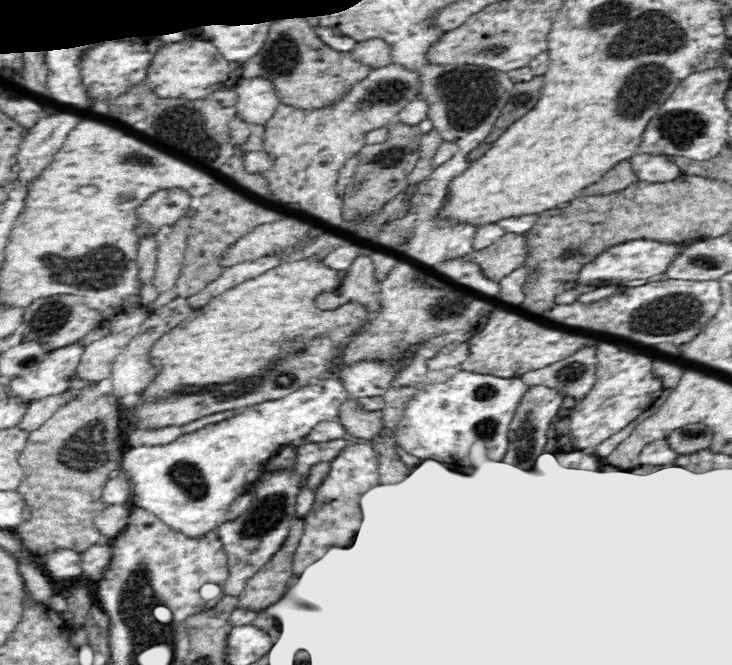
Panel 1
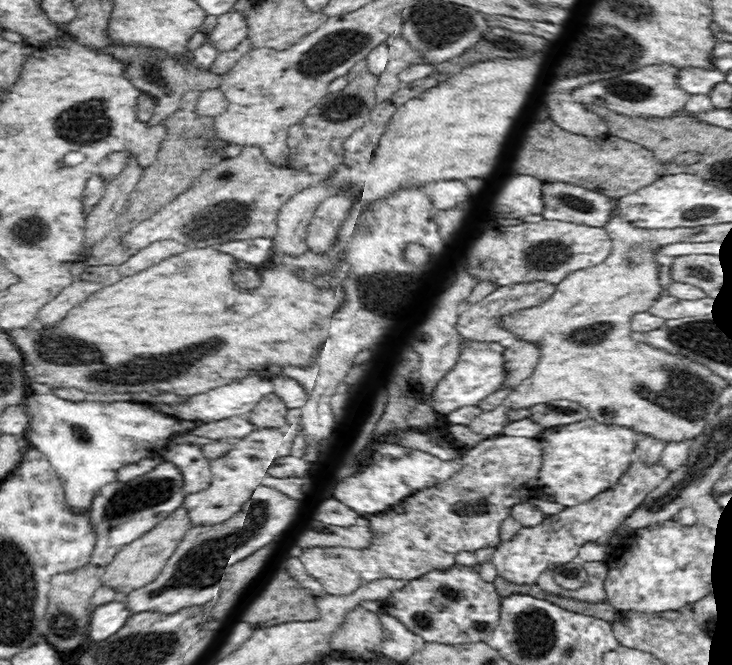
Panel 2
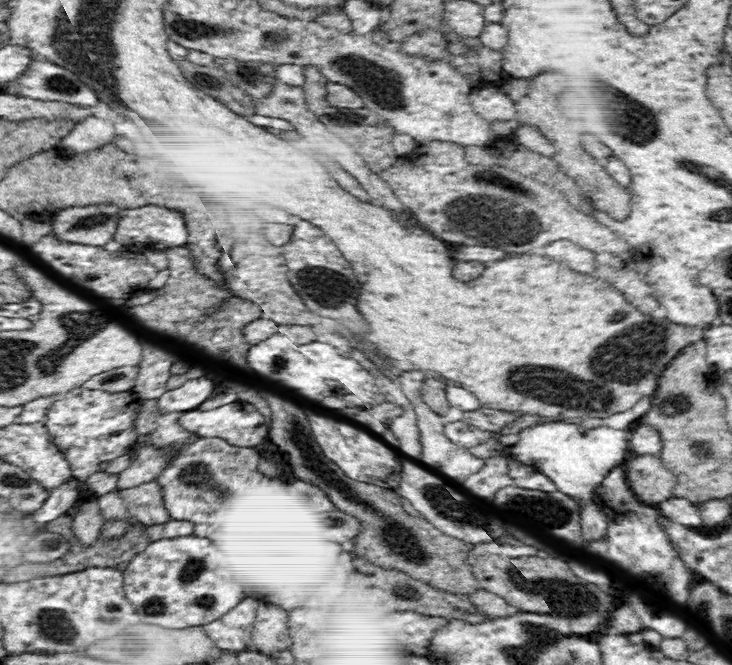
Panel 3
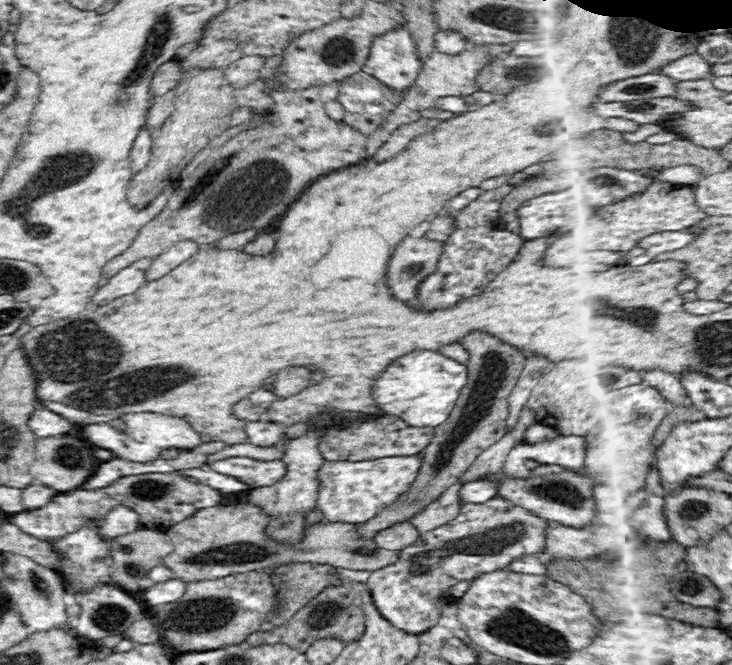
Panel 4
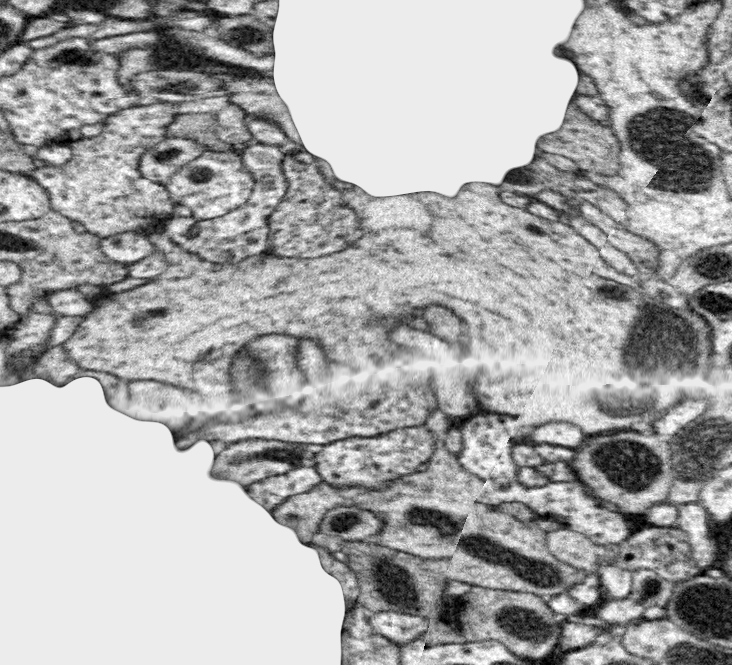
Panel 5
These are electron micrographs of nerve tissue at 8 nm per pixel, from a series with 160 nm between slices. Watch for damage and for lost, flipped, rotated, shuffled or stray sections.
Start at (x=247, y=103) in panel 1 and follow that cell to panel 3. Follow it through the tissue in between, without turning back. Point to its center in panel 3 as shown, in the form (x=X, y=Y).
(x=465, y=17)

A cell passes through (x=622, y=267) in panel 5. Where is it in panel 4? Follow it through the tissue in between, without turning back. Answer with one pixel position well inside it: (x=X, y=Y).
(x=127, y=281)

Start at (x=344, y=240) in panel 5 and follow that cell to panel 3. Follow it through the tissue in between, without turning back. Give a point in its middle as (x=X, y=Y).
(x=258, y=274)

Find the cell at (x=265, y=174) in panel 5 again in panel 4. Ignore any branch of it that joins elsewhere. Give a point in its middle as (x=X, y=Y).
(x=563, y=253)

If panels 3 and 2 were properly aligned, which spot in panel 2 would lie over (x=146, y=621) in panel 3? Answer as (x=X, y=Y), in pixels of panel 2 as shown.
(x=483, y=643)

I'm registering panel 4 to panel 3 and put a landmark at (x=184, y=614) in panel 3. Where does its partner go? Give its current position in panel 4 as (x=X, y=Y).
(x=512, y=644)

